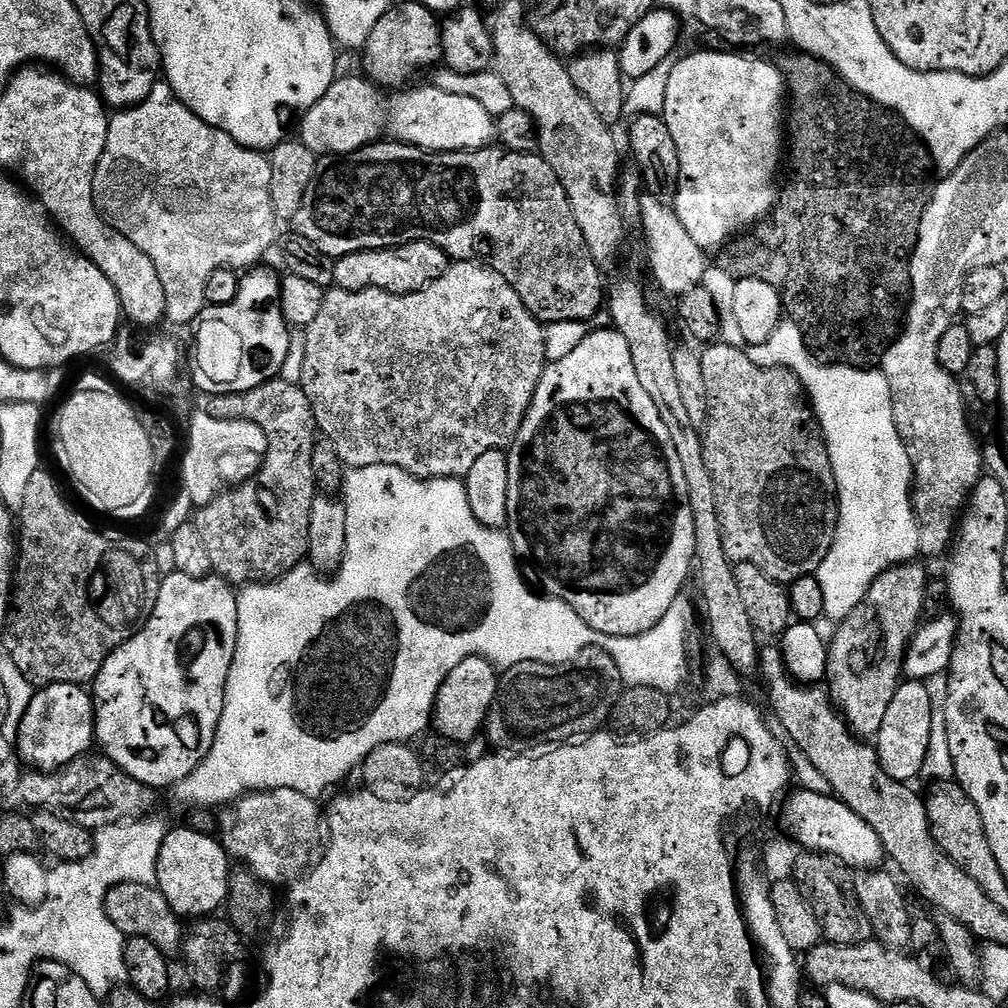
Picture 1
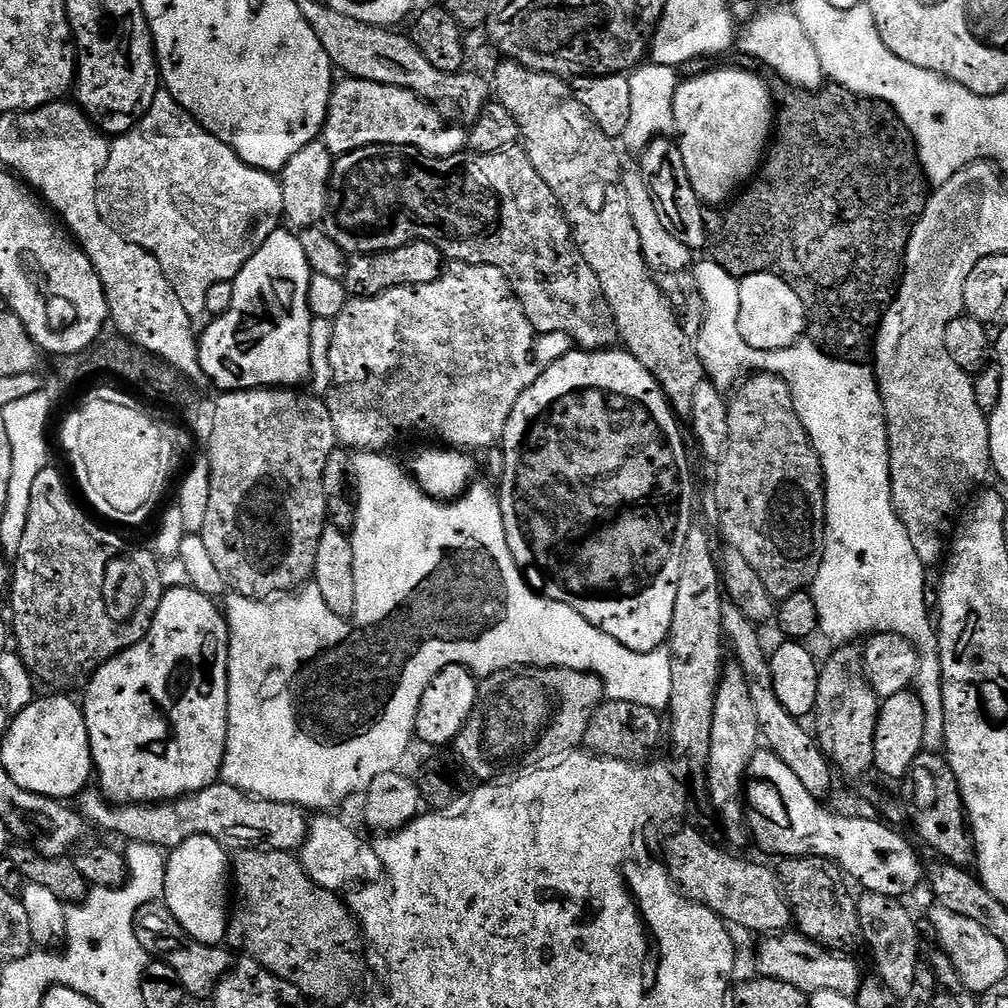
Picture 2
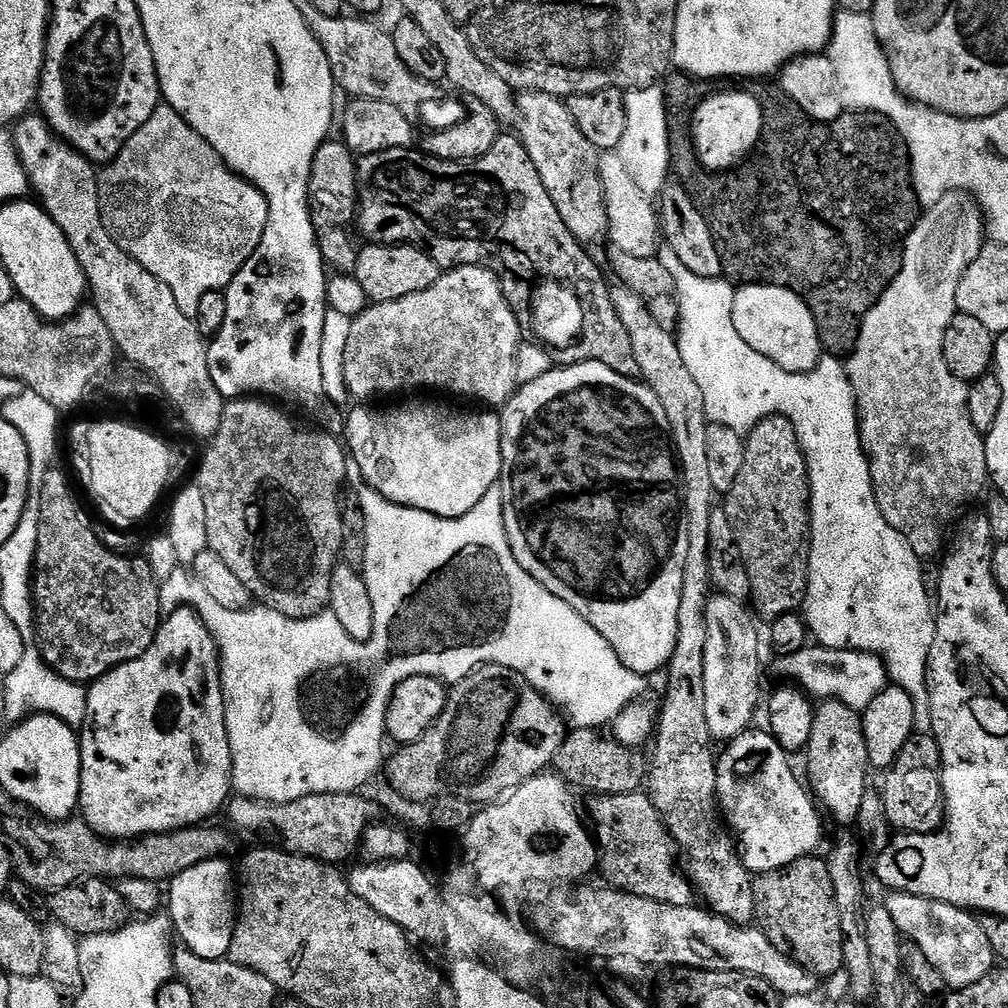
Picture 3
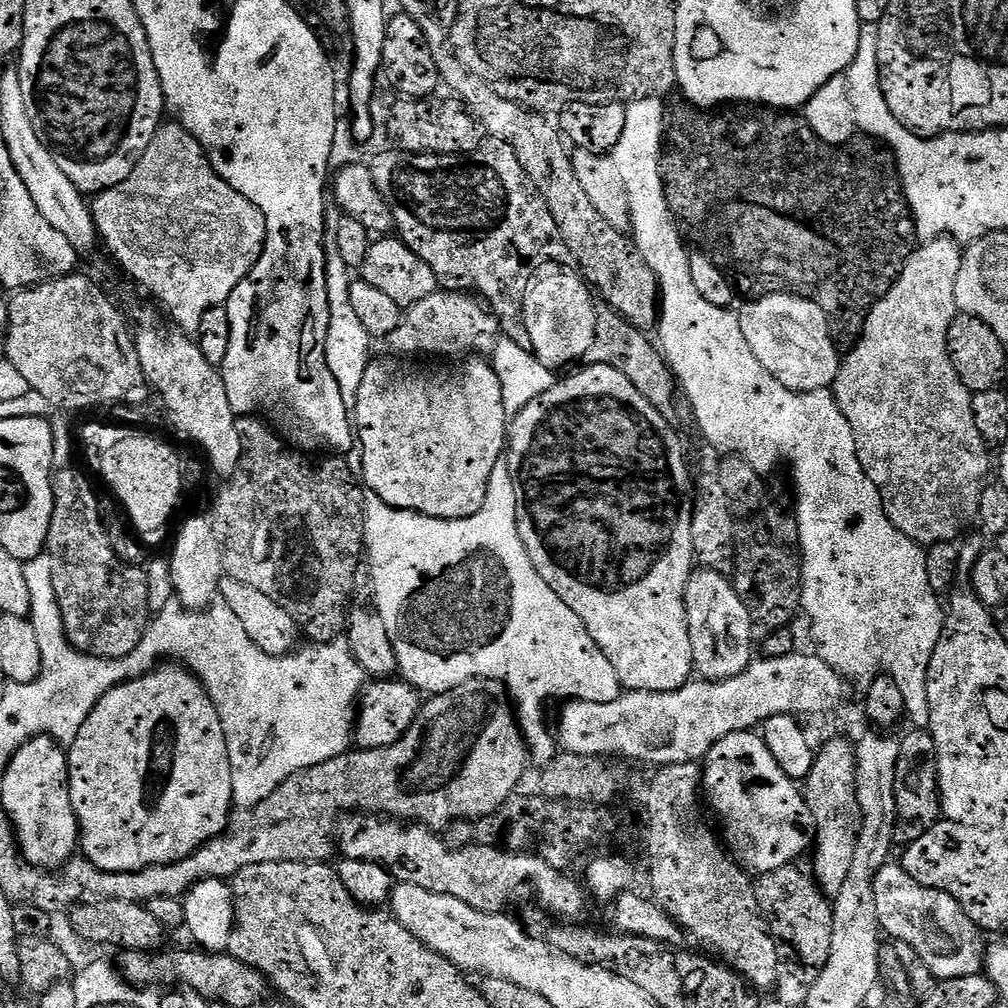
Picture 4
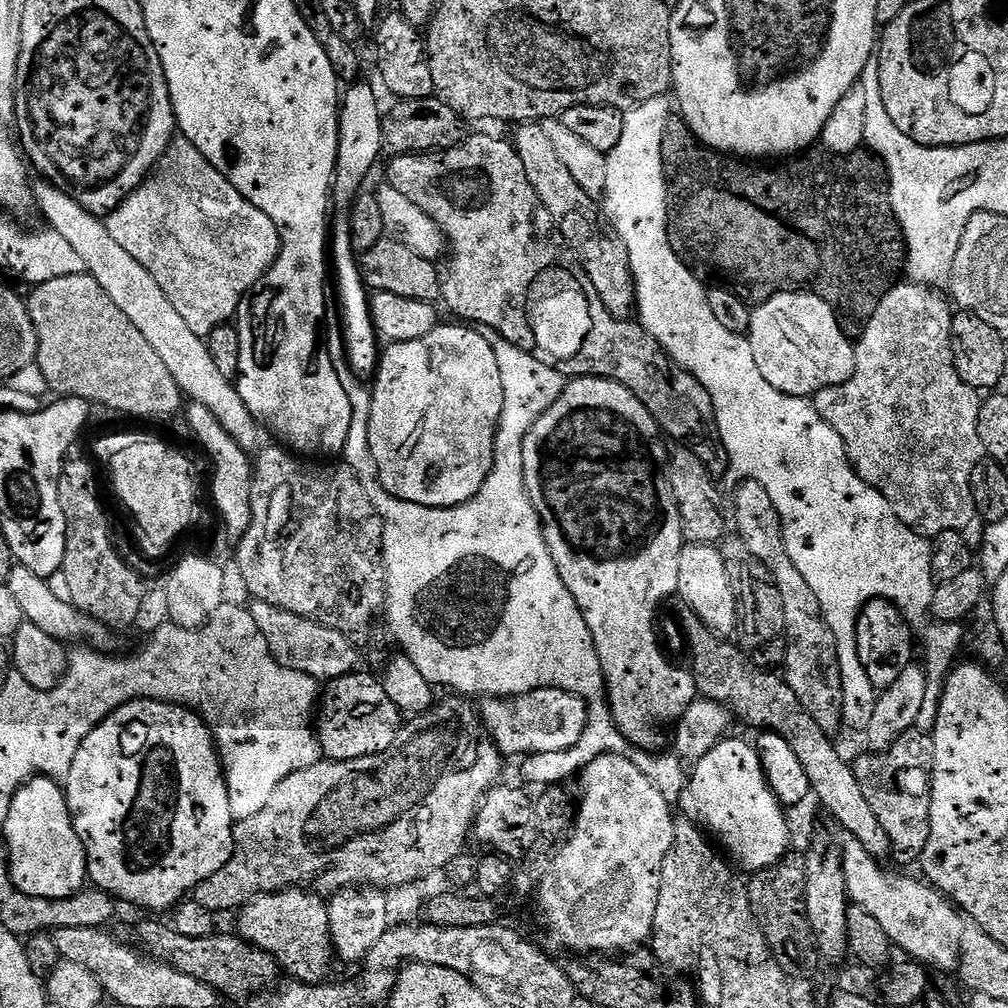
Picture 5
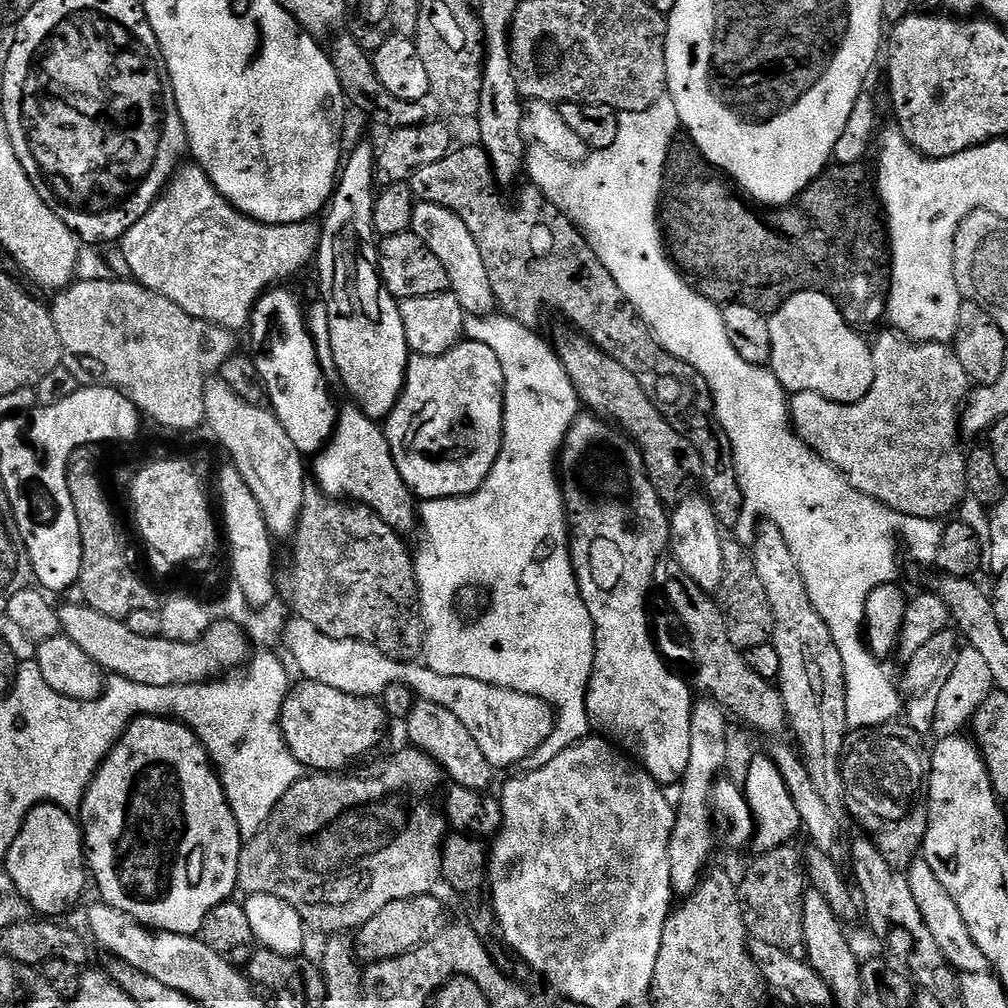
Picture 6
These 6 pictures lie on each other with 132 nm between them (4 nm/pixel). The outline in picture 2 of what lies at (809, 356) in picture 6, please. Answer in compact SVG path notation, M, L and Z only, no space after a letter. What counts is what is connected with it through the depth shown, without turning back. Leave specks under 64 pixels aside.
M772 272L745 275L743 279L740 305L734 308L734 328L740 331L739 339L753 352L773 352L797 343L805 335L806 317L802 302L798 294L794 294L792 286Z

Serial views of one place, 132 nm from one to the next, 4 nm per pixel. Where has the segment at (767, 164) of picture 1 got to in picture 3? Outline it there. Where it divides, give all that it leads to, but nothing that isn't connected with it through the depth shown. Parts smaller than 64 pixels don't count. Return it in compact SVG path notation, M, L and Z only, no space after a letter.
M751 91L720 92L701 99L694 109L690 131L696 156L709 172L727 172L748 159L760 142L764 129L764 110L761 101Z

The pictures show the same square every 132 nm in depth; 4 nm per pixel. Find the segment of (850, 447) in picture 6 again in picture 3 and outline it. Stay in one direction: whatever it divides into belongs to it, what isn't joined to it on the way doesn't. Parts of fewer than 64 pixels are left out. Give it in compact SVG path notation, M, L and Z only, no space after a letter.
M951 192L943 196L937 204L931 205L917 219L916 225L912 228L907 242L904 243L904 261L900 267L900 273L896 275L892 285L882 294L880 301L866 314L866 318L862 322L862 330L858 334L856 348L846 360L848 377L856 395L856 412L860 416L860 441L865 454L868 455L868 465L872 475L872 485L876 491L876 501L886 518L886 522L890 522L890 526L894 526L894 530L898 530L898 534L902 534L902 538L906 538L906 542L912 547L914 554L921 558L936 558L936 555L939 557L945 551L950 529L957 523L961 513L965 511L963 508L984 487L989 487L990 484L986 450L984 449L985 437L974 426L974 422L970 422L970 410L968 409L969 385L953 374L950 366L946 366L946 358L944 357L946 330L954 317L958 315L956 311L958 282L962 278L962 274L966 274L966 270L972 265L974 258L978 258L978 254L984 249L985 243L986 217L980 205L976 203L975 196L970 196L967 192Z

